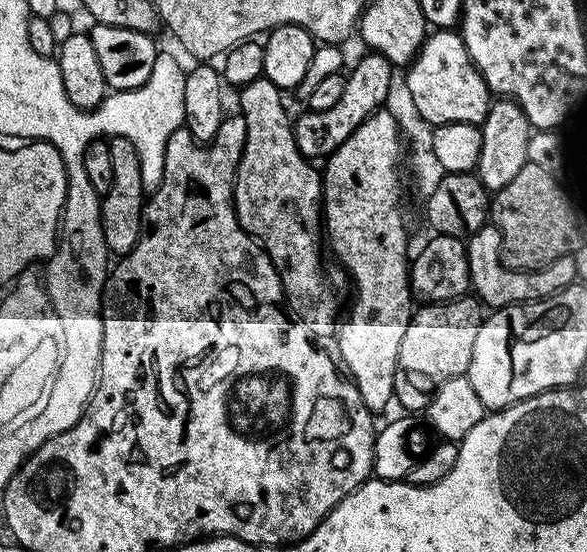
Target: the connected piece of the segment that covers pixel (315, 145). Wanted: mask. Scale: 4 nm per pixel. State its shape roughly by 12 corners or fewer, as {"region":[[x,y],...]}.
{"region":[[366,56],[332,109],[293,120],[298,152],[333,155],[390,95],[392,65]]}

